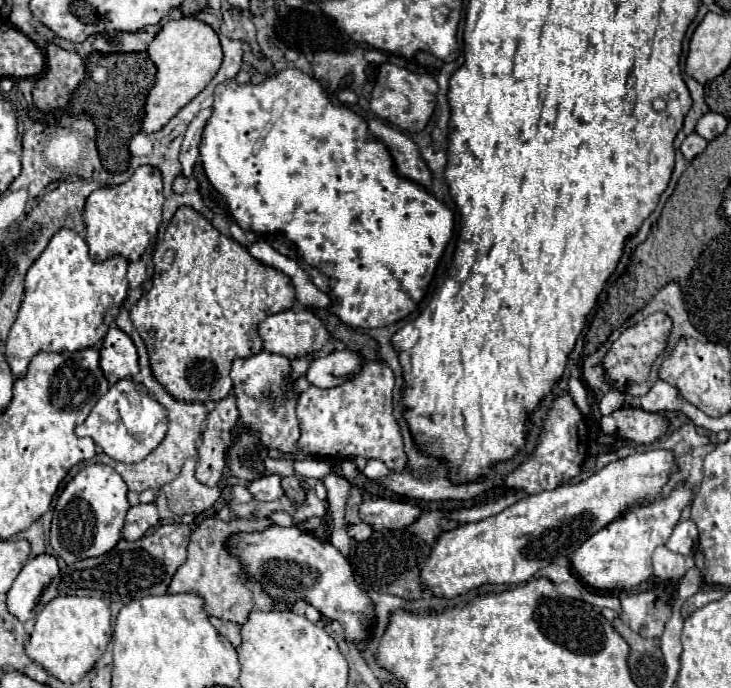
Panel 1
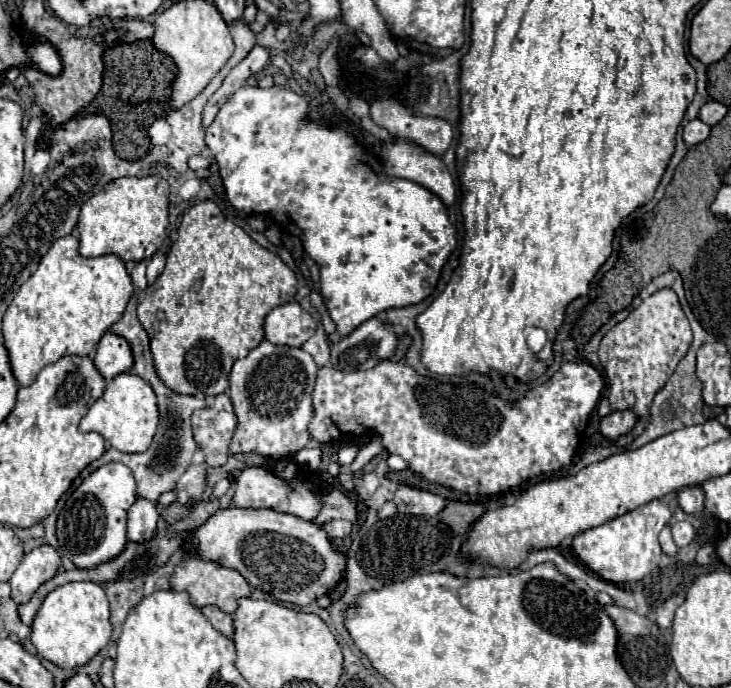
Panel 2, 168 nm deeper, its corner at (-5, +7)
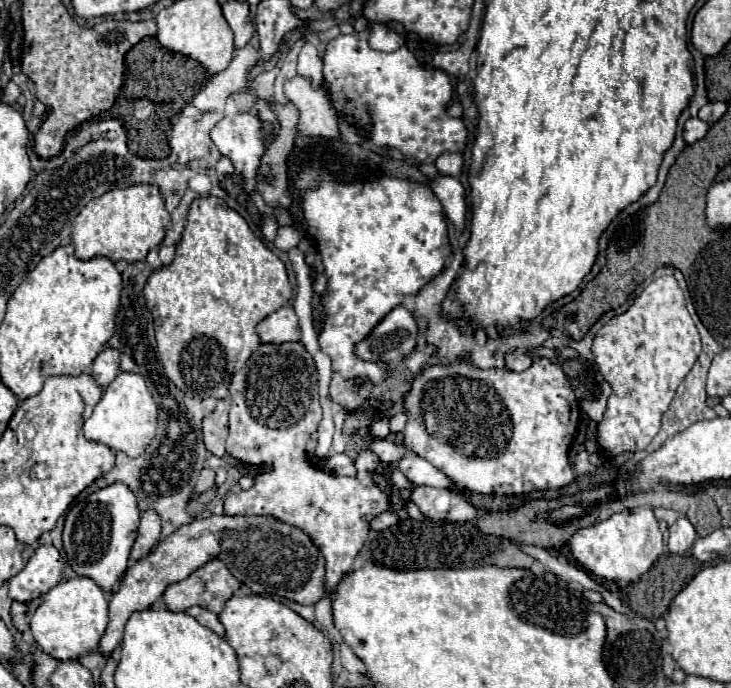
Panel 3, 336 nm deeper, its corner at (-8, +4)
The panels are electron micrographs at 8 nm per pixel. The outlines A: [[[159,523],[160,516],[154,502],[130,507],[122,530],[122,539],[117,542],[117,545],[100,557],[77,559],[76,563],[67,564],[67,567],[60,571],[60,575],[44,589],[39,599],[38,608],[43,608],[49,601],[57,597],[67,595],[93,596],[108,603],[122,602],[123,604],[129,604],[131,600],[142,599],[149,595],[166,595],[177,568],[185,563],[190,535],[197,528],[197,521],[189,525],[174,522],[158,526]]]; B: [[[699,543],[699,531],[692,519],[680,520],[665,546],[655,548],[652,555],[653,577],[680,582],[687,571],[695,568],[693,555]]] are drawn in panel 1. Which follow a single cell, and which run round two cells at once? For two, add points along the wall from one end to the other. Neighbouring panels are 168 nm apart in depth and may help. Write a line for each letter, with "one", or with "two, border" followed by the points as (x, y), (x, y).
A: two, border (157, 526), (134, 540), (122, 538)
B: two, border (664, 546), (675, 552), (692, 556)

